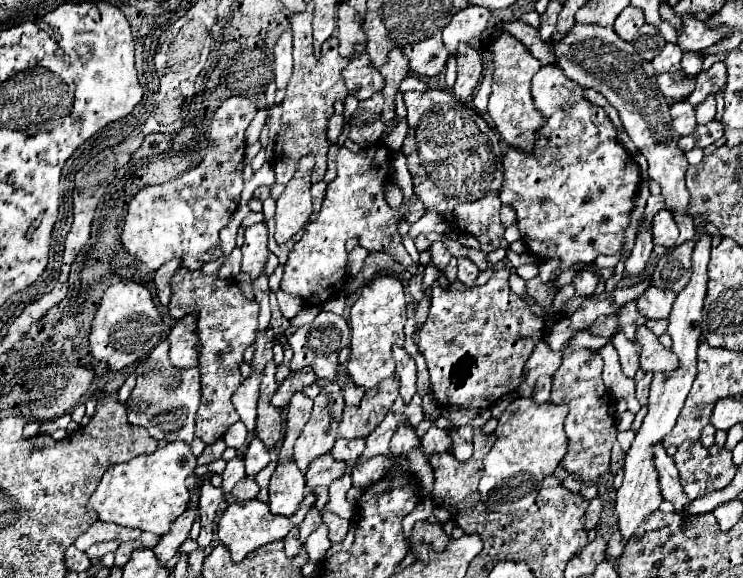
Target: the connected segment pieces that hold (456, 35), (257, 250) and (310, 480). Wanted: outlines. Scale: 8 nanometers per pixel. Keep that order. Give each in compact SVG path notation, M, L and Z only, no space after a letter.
M469 6L457 12L451 22L443 28L443 42L451 54L457 54L459 44L469 44L473 38L479 38L489 22L491 12L481 6Z
M255 224L255 226L245 228L245 244L241 246L241 252L243 252L241 270L251 274L253 278L259 278L263 274L263 268L269 258L265 224Z
M325 454L325 458L319 458L317 462L313 462L305 478L307 478L307 486L313 490L317 486L329 486L333 480L339 480L343 474L345 474L345 466L333 460L331 454Z

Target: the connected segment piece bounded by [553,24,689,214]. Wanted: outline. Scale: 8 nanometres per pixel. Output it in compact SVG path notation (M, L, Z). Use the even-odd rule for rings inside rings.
M575 24L561 42L553 42L553 48L557 50L559 68L569 80L577 82L583 88L601 92L619 112L621 124L625 126L629 138L649 162L649 176L663 188L661 194L667 200L667 210L685 214L689 202L685 172L689 162L685 158L685 152L677 148L681 136L671 126L669 104L657 86L653 66L635 52L631 42L621 40L615 34L613 26Z

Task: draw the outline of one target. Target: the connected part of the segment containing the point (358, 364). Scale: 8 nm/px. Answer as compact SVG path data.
M377 276L369 284L361 288L357 302L351 306L351 356L347 370L353 376L355 384L363 390L371 390L379 386L381 380L389 378L395 372L395 360L391 356L391 348L403 346L405 342L405 322L407 322L407 308L405 308L405 290L401 280L393 276Z

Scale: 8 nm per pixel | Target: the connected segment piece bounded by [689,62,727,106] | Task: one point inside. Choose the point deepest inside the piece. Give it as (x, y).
(711, 81)

